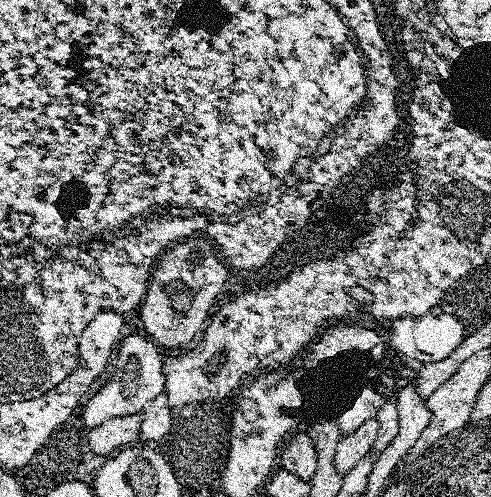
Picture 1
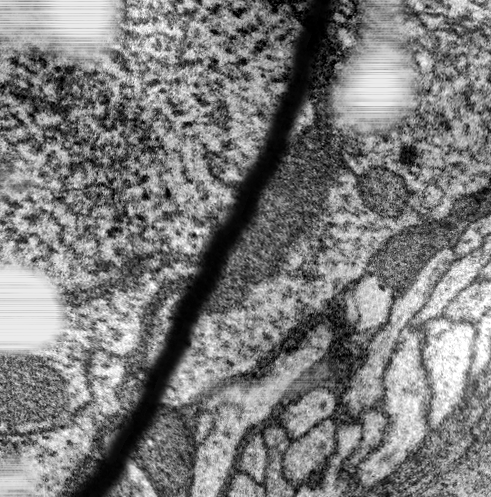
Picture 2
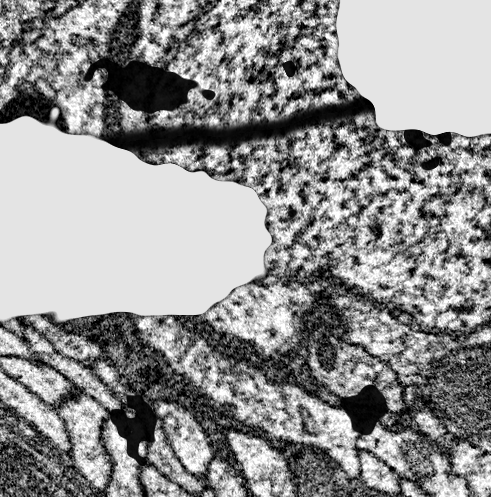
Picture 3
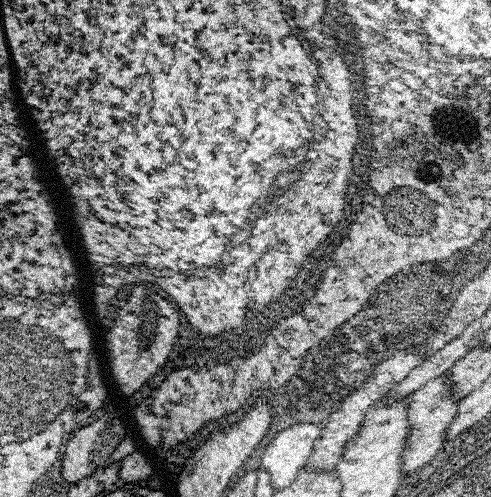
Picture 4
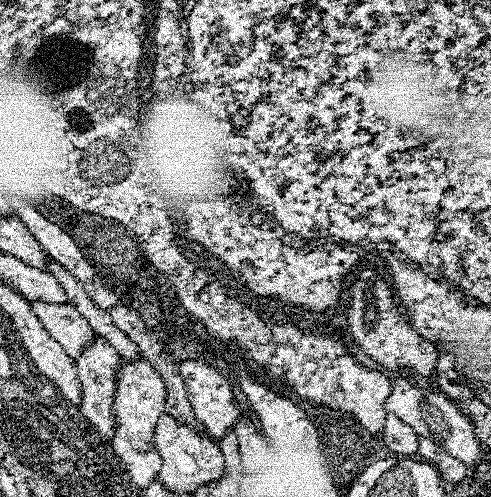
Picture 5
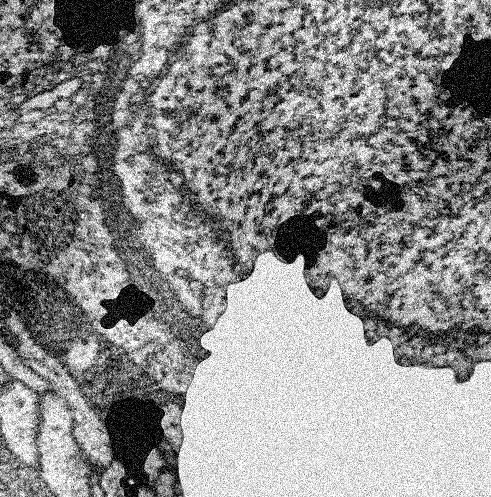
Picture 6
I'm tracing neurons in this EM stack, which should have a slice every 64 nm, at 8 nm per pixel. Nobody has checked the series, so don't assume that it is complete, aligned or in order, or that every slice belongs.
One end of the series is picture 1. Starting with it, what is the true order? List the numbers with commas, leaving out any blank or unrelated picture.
1, 2, 6, 4, 5, 3

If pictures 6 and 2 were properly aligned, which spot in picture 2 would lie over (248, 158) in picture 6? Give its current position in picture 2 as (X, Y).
(229, 132)

